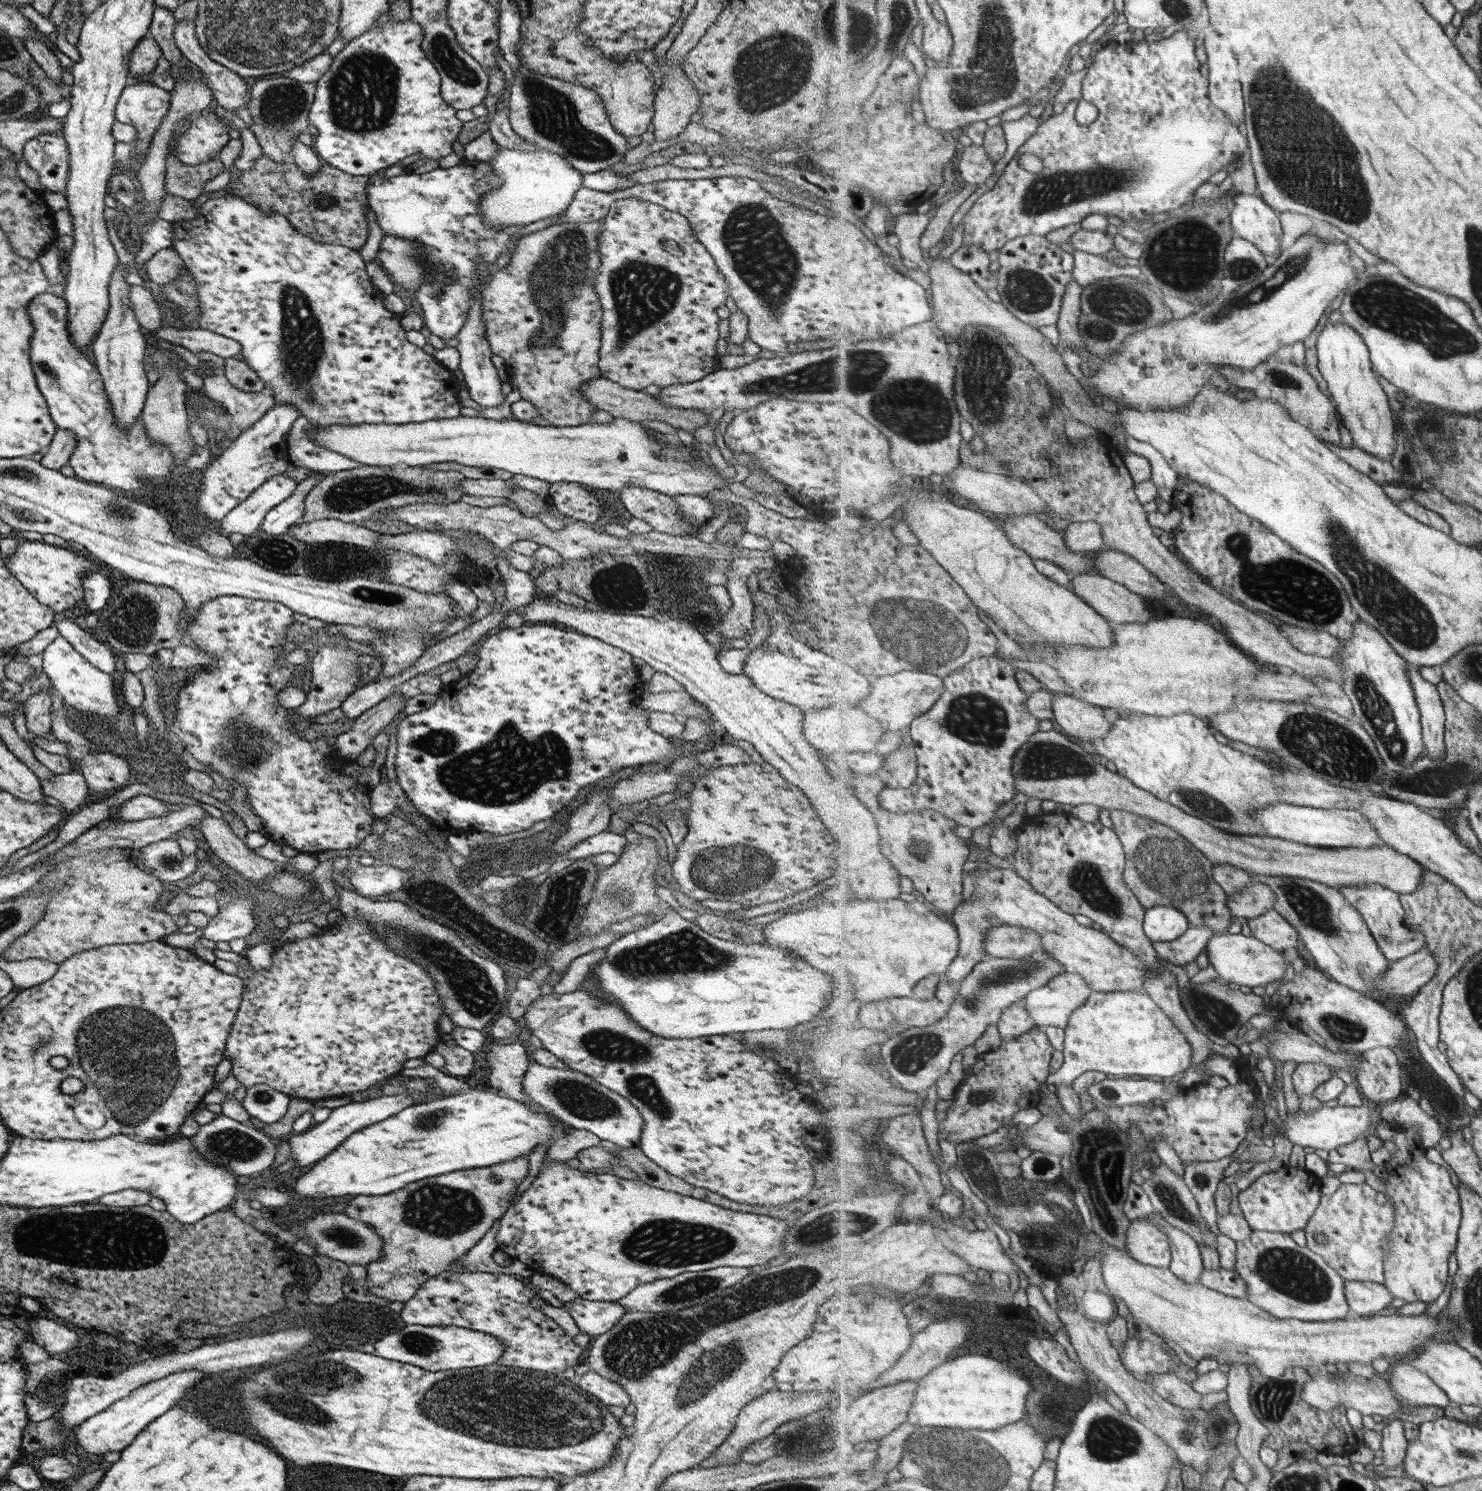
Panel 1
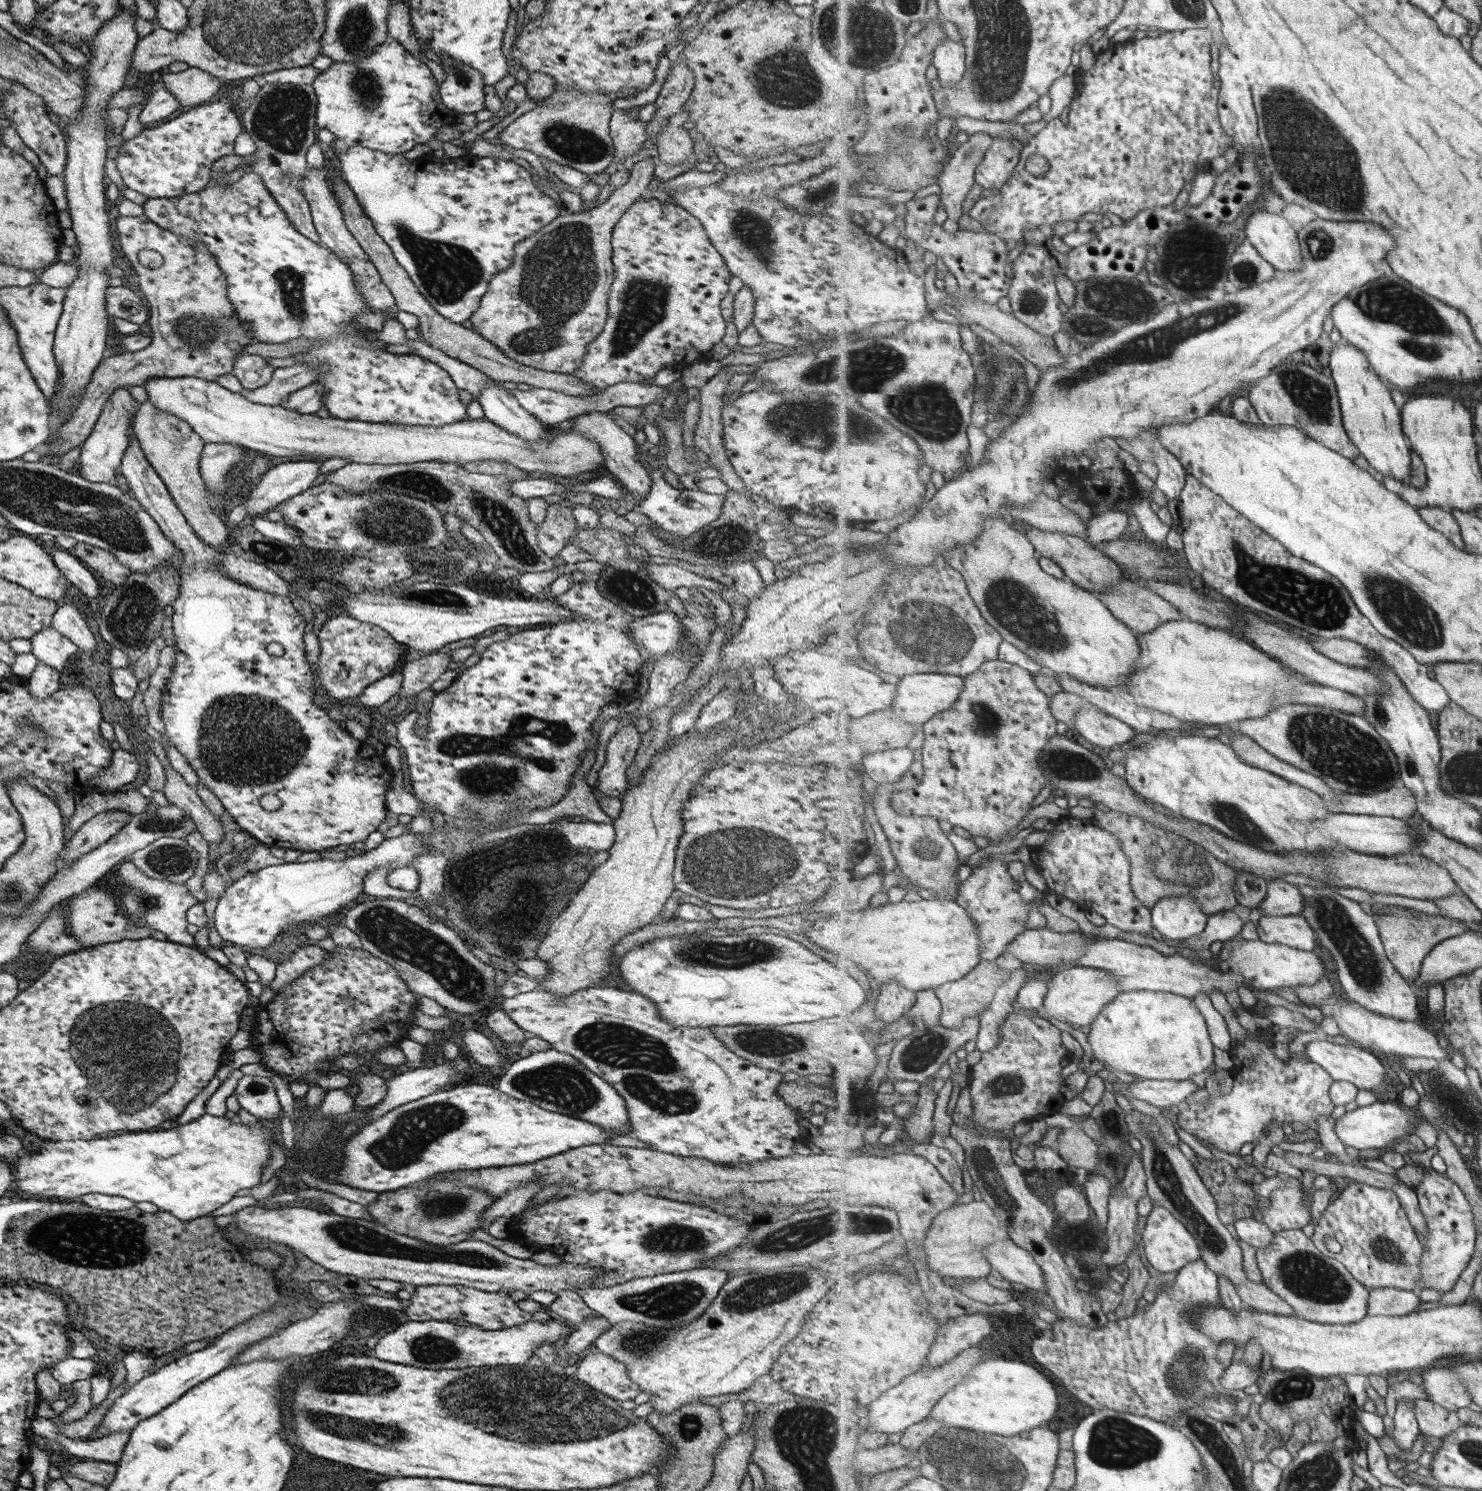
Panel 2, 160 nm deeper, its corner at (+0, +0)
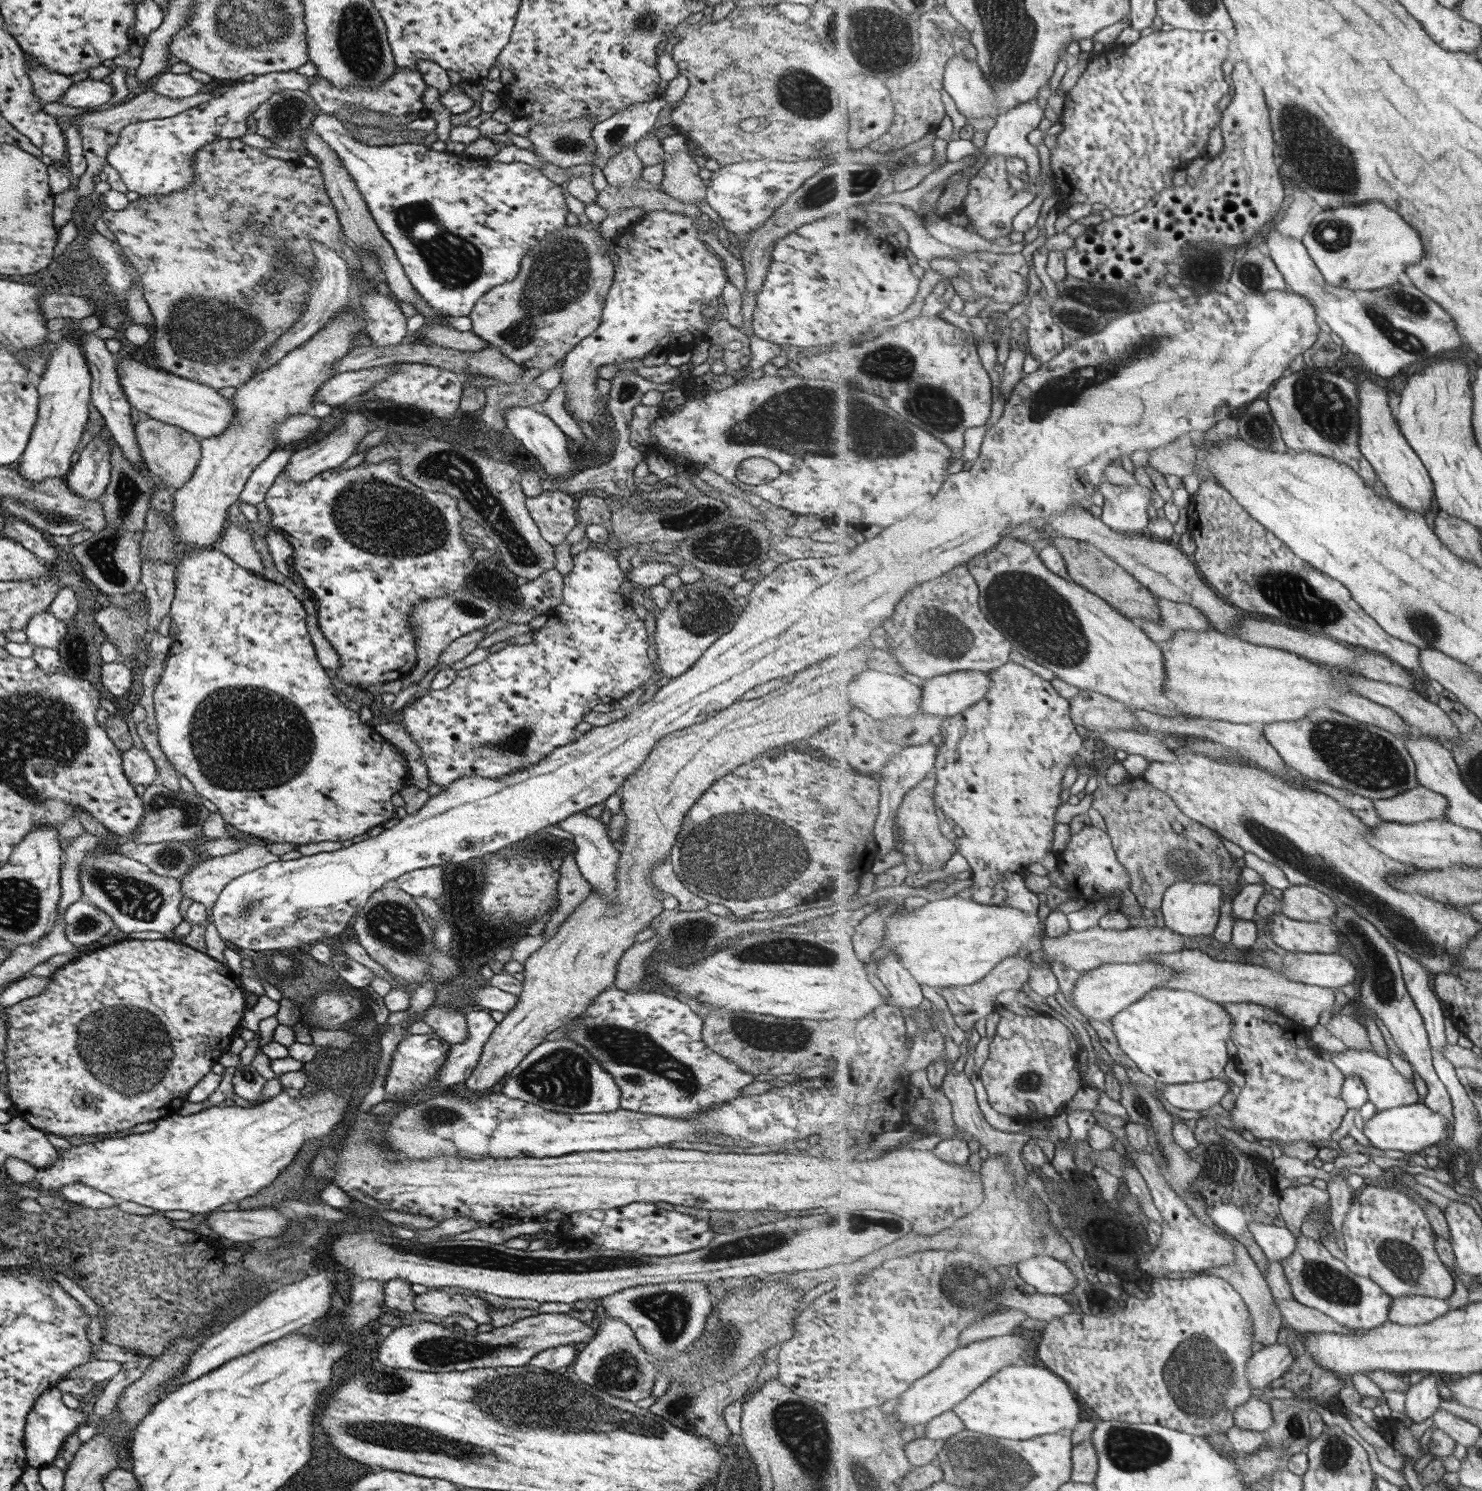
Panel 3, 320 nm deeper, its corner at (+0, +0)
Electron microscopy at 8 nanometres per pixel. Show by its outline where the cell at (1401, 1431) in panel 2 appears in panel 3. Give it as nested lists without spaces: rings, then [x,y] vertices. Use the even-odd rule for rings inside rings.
[[[1429,1375],[1418,1383],[1410,1386],[1407,1392],[1407,1412],[1405,1416],[1413,1423],[1420,1423],[1431,1418],[1438,1412],[1441,1406],[1441,1394],[1439,1394],[1440,1379],[1438,1375]]]

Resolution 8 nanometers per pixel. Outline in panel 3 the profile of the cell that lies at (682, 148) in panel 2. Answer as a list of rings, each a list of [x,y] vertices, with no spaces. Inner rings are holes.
[[[687,150],[666,156],[662,165],[659,186],[663,193],[687,204],[705,201],[705,182],[699,179],[699,165],[695,164]]]

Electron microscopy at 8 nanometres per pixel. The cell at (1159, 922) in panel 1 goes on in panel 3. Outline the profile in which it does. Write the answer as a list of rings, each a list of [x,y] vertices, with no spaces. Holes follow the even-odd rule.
[[[1177,881],[1177,884],[1173,884],[1165,893],[1165,900],[1161,905],[1165,926],[1182,935],[1209,936],[1215,932],[1219,924],[1223,899],[1224,892],[1221,885],[1198,883],[1197,881]]]

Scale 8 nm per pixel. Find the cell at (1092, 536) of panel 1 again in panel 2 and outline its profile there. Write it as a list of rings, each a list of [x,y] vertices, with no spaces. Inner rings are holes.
[[[1106,511],[1088,522],[1087,540],[1096,549],[1101,549],[1103,541],[1123,538],[1127,527],[1129,527],[1129,516],[1125,512]]]

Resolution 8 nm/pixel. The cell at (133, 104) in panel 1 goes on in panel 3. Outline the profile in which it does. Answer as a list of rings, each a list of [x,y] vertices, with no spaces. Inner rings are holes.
[[[87,76],[85,81],[71,83],[58,102],[71,107],[95,108],[107,102],[111,96],[111,86]]]

